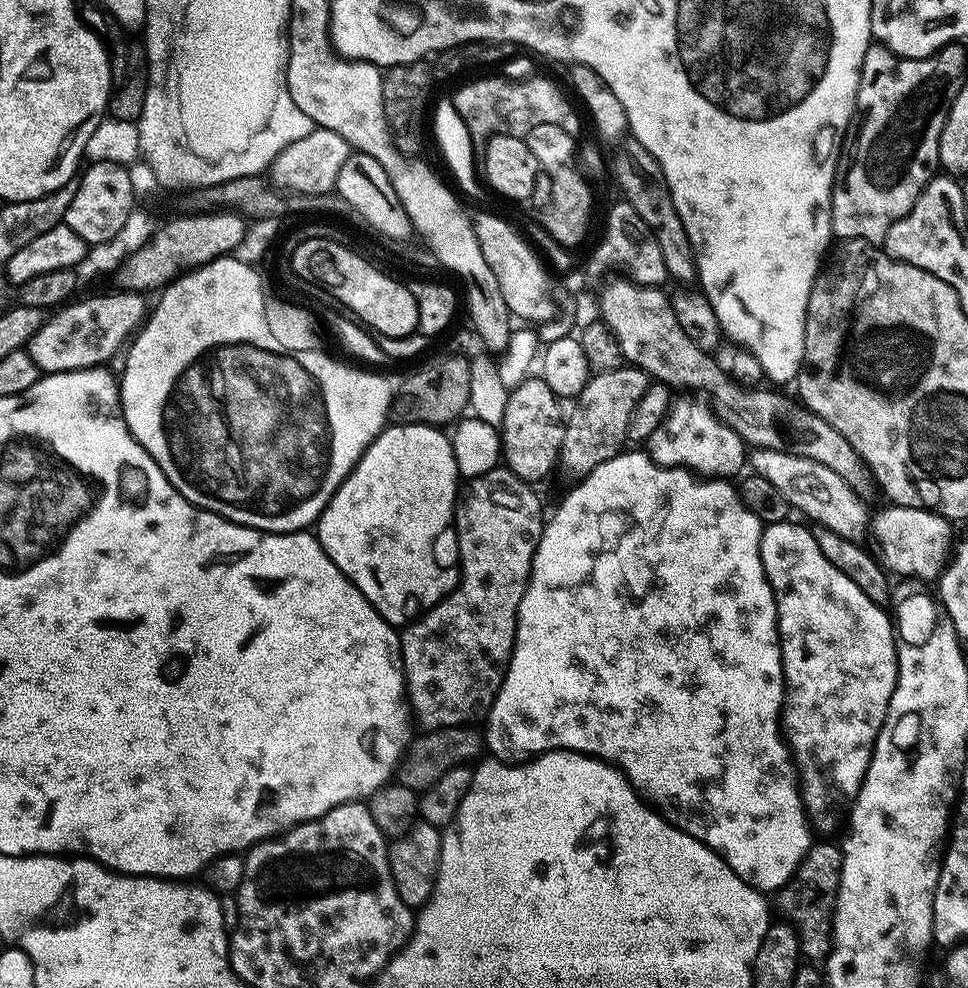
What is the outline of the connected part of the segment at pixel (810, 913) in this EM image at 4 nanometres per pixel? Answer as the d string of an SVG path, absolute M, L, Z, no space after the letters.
M816 842L809 848L804 861L784 887L775 893L774 899L780 907L785 921L792 925L800 939L800 955L808 962L827 961L832 950L832 914L836 910L836 895L840 889L840 871L844 853L832 842Z

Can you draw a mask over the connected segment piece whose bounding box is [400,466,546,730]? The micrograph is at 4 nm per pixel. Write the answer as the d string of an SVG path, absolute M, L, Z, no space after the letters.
M506 466L491 468L486 474L471 477L463 485L456 502L454 513L454 532L456 528L456 544L460 547L460 564L458 572L458 583L444 599L437 602L433 608L429 608L419 618L411 621L400 632L400 655L404 658L404 679L406 681L406 695L410 705L410 712L417 721L421 720L428 730L439 730L442 728L454 728L457 726L468 726L479 718L487 717L488 709L491 708L494 698L504 681L504 675L508 669L508 663L512 657L512 647L516 641L516 619L518 618L518 606L522 602L522 594L528 585L528 579L532 577L532 559L536 553L536 547L540 541L540 535L544 533L546 523L546 512L540 509L540 500L529 481L515 476Z

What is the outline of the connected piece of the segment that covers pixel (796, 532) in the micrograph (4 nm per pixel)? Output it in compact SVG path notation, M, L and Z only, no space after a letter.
M779 522L769 524L760 533L760 557L765 574L772 591L776 594L776 630L780 634L780 657L784 667L784 711L782 713L782 735L787 743L788 751L792 754L792 763L796 766L796 774L800 785L800 797L804 800L804 814L808 823L821 837L828 838L831 832L845 827L849 819L852 805L856 803L856 796L860 793L862 782L866 778L866 770L870 766L872 751L876 745L878 734L884 725L884 719L890 706L890 698L896 689L896 634L894 620L883 607L876 605L851 581L851 578L838 570L829 558L822 554L822 550L815 541L815 534L811 527L803 528L800 524L786 524Z

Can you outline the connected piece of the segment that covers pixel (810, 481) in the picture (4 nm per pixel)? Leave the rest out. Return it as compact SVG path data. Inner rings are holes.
M757 448L751 453L750 468L778 490L785 505L793 504L802 515L809 516L817 525L857 542L863 541L864 535L869 535L869 505L842 478L838 478L830 466L822 466L822 462L814 462L805 456L795 456L787 450Z

